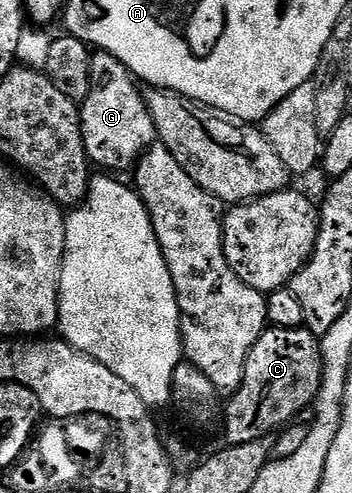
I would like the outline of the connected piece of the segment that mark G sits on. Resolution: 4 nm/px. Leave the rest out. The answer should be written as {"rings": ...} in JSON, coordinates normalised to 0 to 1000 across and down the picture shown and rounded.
{"rings":[[[278,101],[259,124],[259,189],[224,213],[230,221],[230,260],[236,262],[236,294],[267,341],[298,351],[344,351],[386,341],[401,316],[435,296],[446,282],[440,245],[429,245],[429,229],[412,211],[412,197],[392,162],[378,150],[327,116],[315,116],[301,103]]]}

